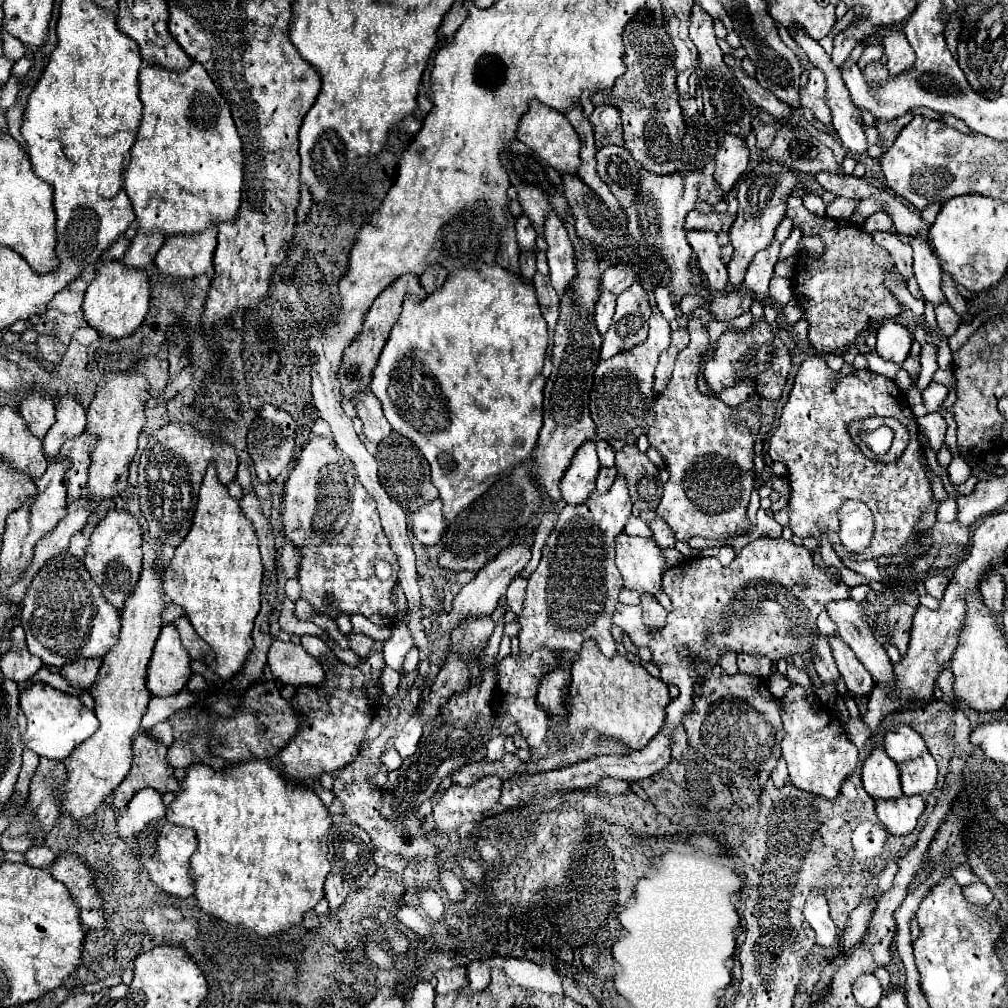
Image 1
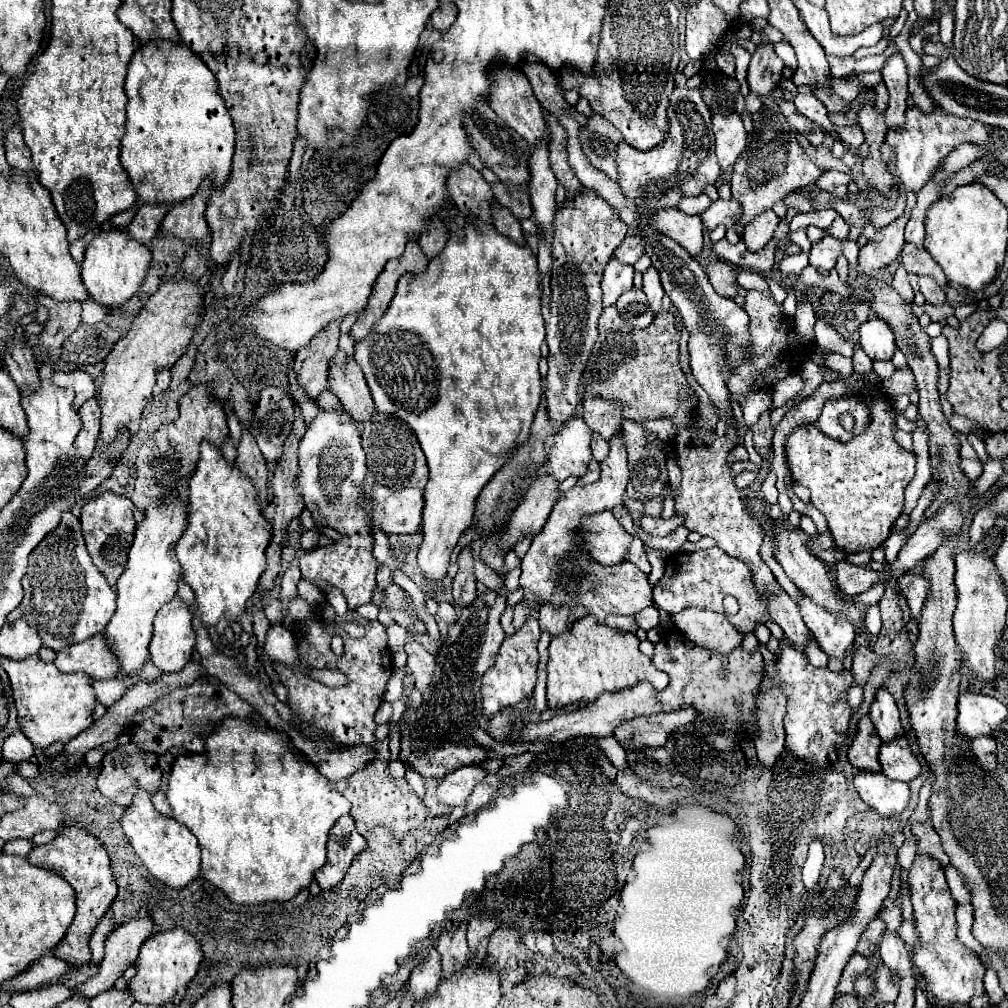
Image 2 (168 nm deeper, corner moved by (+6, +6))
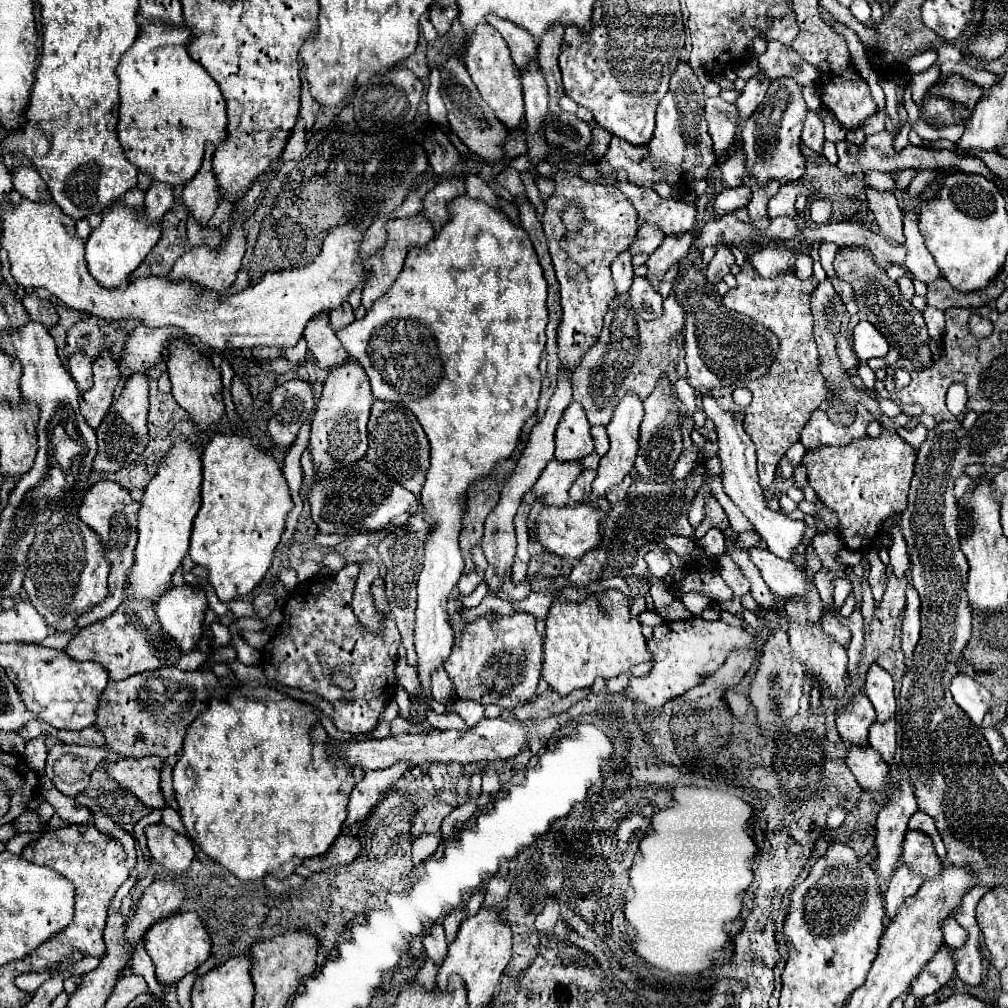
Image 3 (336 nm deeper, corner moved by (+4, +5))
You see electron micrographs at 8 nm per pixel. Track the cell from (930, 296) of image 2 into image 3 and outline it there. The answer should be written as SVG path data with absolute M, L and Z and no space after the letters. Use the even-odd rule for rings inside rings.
M904 212L904 236L906 236L906 248L908 248L908 256L904 266L908 268L908 272L912 274L912 278L930 284L940 276L938 266L934 264L932 254L926 250L924 240L918 232L918 220L914 216L914 212Z

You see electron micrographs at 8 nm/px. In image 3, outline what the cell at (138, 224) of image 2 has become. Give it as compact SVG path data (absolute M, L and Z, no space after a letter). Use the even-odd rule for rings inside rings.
M152 182L144 200L144 218L150 222L160 222L162 216L174 204L174 190L162 182Z

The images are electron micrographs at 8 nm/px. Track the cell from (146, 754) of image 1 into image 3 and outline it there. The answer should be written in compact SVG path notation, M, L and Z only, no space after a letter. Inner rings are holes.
M120 756L108 764L106 774L118 782L124 790L134 794L148 808L164 808L164 796L160 790L160 768L158 756L126 758Z

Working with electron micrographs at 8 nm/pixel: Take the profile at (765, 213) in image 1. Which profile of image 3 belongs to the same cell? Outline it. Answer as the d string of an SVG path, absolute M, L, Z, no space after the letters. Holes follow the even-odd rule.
M778 78L770 82L766 100L754 110L742 130L742 150L746 156L744 178L754 178L760 186L772 180L780 184L796 182L806 172L806 158L800 150L802 118L806 116L806 102L800 86L792 78Z

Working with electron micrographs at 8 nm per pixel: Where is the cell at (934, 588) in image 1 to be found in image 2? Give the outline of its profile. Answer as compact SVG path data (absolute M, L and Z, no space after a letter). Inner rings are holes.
M904 573L900 579L898 579L898 587L900 587L900 593L906 597L908 601L908 607L910 607L910 615L912 619L918 619L920 617L920 611L922 611L922 605L924 605L924 599L926 599L926 589L928 589L928 581L924 581L924 577L918 573Z

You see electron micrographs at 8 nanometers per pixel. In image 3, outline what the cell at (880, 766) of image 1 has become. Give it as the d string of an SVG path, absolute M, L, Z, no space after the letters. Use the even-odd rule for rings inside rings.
M858 692L846 708L840 708L836 718L840 738L846 744L856 744L862 748L868 746L868 730L874 722L876 714L864 692Z

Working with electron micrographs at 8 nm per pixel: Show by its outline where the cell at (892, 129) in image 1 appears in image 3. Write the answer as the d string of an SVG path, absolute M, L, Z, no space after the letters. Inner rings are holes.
M866 188L866 198L870 204L870 210L876 216L876 222L880 224L882 232L892 238L894 242L902 244L904 234L902 234L902 208L898 206L898 200L892 190L876 190L876 188Z

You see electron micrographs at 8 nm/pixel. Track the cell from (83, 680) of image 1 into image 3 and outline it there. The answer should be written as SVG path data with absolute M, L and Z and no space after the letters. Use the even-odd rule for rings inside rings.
M124 600L118 610L106 620L94 622L82 628L64 650L76 662L98 662L106 668L110 680L124 680L128 676L156 670L164 666L172 666L180 658L180 650L162 634L158 626L158 618L154 606L146 606L146 602L130 602Z

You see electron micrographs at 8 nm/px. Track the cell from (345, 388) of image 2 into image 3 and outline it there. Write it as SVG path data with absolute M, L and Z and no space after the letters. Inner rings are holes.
M322 314L322 318L314 318L314 322L310 322L310 326L306 328L304 338L308 342L308 350L318 360L318 366L322 370L330 372L332 368L348 360L348 352L342 348L340 340L328 324L328 314Z

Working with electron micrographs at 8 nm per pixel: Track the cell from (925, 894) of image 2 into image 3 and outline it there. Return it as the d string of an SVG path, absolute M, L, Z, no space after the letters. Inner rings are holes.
M908 830L904 838L902 860L914 870L922 880L934 880L942 872L942 862L936 856L932 838L920 830Z

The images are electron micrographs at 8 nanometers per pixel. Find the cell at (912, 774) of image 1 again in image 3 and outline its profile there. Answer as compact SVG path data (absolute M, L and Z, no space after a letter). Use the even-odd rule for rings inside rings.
M874 722L874 726L870 728L870 746L874 750L878 750L878 754L882 756L882 760L886 764L894 764L894 752L896 752L896 724L886 722L886 724L878 724Z

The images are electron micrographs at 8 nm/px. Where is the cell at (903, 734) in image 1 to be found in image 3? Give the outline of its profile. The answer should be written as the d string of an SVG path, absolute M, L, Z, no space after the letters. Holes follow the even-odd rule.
M874 664L868 672L864 692L876 710L878 722L884 724L896 716L896 698L894 698L892 676L886 670L882 670L878 664Z

